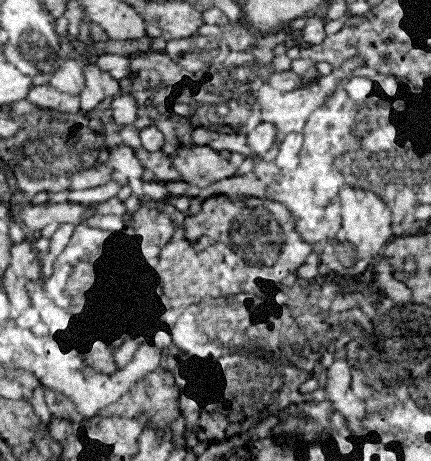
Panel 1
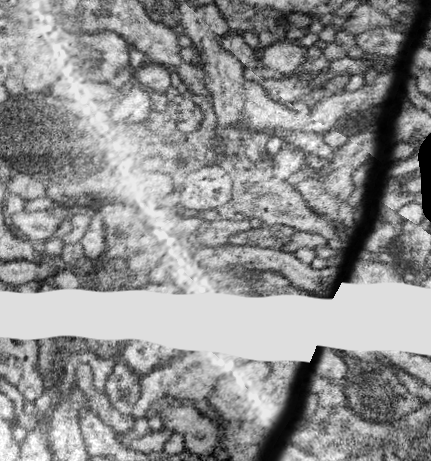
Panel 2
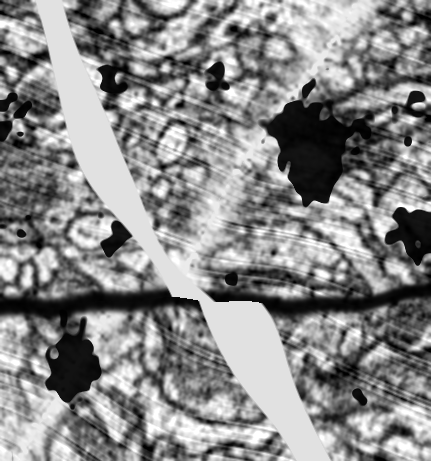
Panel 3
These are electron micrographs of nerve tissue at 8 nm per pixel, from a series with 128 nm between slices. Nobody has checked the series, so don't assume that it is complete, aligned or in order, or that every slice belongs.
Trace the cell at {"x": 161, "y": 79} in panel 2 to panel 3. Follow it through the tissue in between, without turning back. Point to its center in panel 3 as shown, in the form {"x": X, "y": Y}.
{"x": 132, "y": 98}

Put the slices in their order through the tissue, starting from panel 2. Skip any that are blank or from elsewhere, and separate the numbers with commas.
2, 3, 1

